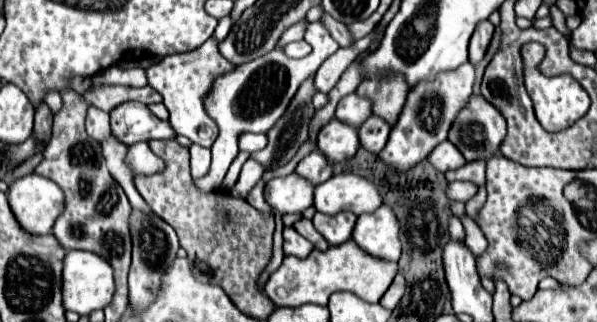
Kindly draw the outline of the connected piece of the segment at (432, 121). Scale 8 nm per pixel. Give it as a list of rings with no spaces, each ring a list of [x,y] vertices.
[[[463,64],[457,70],[439,74],[433,82],[419,82],[409,90],[403,112],[389,134],[387,146],[379,152],[379,158],[387,162],[387,166],[395,166],[397,170],[411,170],[411,166],[419,164],[427,158],[427,154],[443,140],[447,140],[447,132],[457,112],[467,104],[473,94],[473,64]]]

